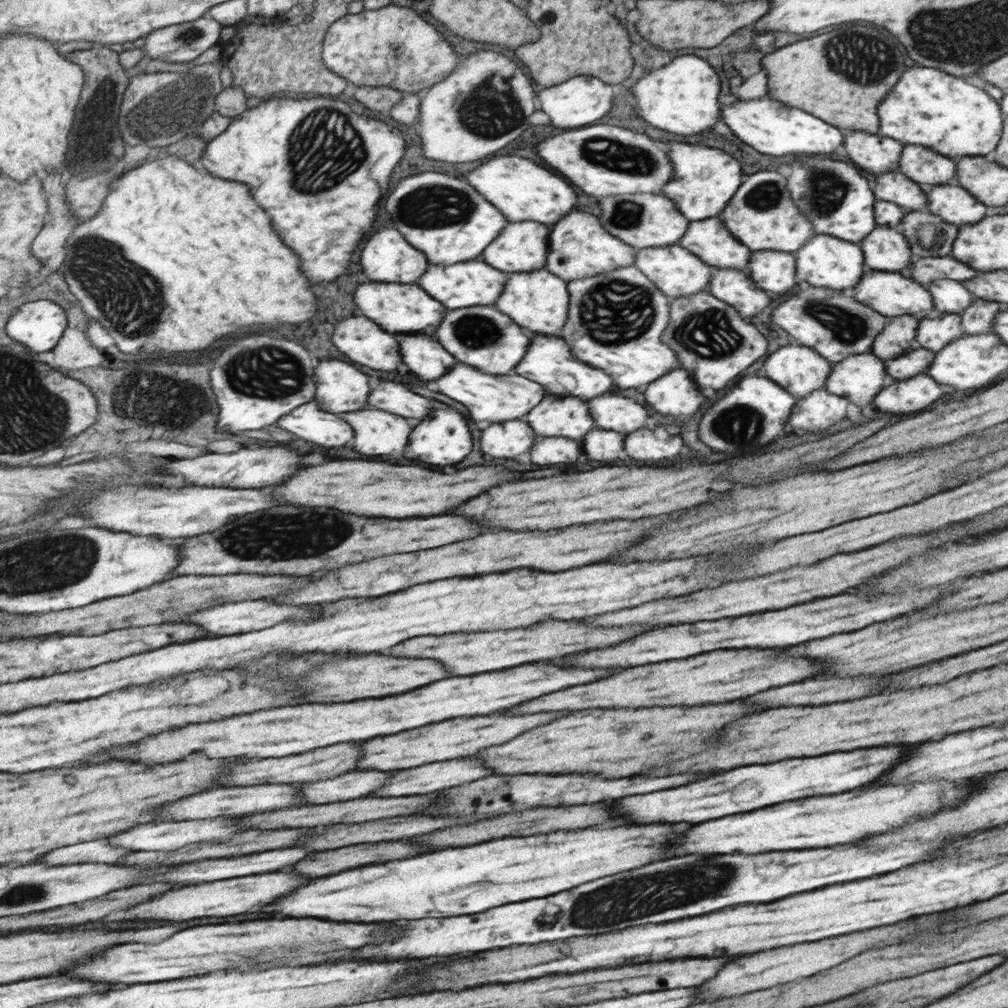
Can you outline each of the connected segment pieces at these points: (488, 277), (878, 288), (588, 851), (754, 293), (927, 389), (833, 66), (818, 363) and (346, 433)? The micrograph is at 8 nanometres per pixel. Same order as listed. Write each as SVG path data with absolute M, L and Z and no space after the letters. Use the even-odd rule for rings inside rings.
M480 259L454 264L454 266L428 266L426 274L421 277L419 285L426 288L428 294L434 294L449 310L468 308L468 306L494 305L504 290L509 273L490 266ZM430 268L430 270L428 270Z
M872 268L867 270L851 296L889 318L910 314L920 320L925 318L926 314L935 312L936 309L932 292L928 287L916 282L906 273L898 271L874 270Z
M650 824L650 826L618 826L610 830L560 830L554 834L538 834L526 838L502 838L466 848L448 848L418 858L406 858L398 862L384 862L374 866L362 866L362 870L350 870L346 874L322 878L302 886L284 902L276 902L276 912L284 912L290 918L334 918L338 922L392 922L392 920L420 920L420 918L450 918L462 914L478 914L502 904L522 902L530 898L544 898L562 890L576 888L578 884L592 882L624 870L634 870L644 864L664 860L664 848L668 840L690 824Z
M715 269L708 291L736 307L746 318L758 316L770 304L766 292L762 292L761 287L754 286L752 277L744 270Z
M919 374L917 377L907 378L906 380L890 380L889 384L877 394L873 404L876 410L882 413L891 412L900 417L904 414L911 416L916 412L938 405L942 396L944 396L944 390L942 390L940 383L937 383L931 376Z
M844 26L826 34L820 34L810 40L802 40L798 44L790 44L772 54L767 54L761 60L768 79L768 96L781 99L786 106L800 107L810 114L818 114L818 118L826 118L826 122L834 122L834 126L843 129L864 130L870 134L879 132L880 120L876 116L878 104L886 98L892 86L898 82L904 66L904 54L896 46L896 42L868 26Z
M794 342L769 355L762 370L766 377L800 399L825 388L833 364L813 347Z
M309 402L288 414L282 420L282 428L326 448L342 448L356 436L350 422L337 414L324 412L316 402Z

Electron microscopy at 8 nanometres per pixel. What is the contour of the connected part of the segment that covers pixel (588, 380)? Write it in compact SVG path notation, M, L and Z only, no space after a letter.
M526 331L526 334L530 336L531 340L528 352L525 354L524 360L520 362L522 366L516 366L515 372L522 374L524 378L541 383L546 392L560 397L581 398L588 402L588 400L606 394L612 388L612 377L606 372L596 370L588 364L576 364L578 360L570 354L570 346L562 338L542 336L542 334L531 331Z

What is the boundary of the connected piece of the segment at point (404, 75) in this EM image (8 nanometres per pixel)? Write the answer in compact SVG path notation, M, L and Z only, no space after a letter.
M389 5L378 10L364 9L358 14L349 14L335 22L327 34L325 61L336 74L357 86L387 86L403 93L422 94L446 78L458 64L458 54L452 50L452 46L432 24L424 22L412 8Z

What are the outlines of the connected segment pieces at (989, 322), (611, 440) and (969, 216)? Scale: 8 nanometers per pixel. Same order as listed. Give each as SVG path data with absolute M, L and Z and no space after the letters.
M975 297L972 304L960 314L965 332L967 334L992 333L993 320L1003 309L1006 309L1003 303Z
M595 426L585 434L584 454L590 460L598 462L614 462L624 448L624 436L614 430L606 430Z
M942 184L924 187L929 197L928 210L944 222L962 225L980 222L986 214L986 205L962 186Z

